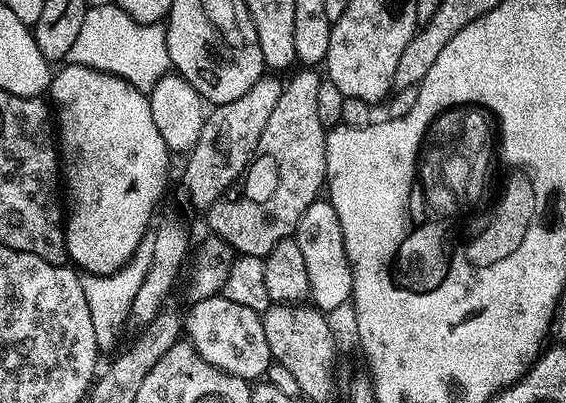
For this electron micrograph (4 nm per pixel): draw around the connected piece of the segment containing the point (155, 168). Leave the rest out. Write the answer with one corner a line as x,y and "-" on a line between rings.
66,63
59,69
62,70
53,74
48,97
56,110
56,133
65,160
66,157
70,160
70,166
64,169
64,193
70,196
68,216
64,221
66,255
71,262
75,261
73,264
82,273
108,275
128,264
140,239
155,220
154,208
166,193
166,176
170,173
172,153
156,129
150,99
143,90
107,73
105,68
93,69

